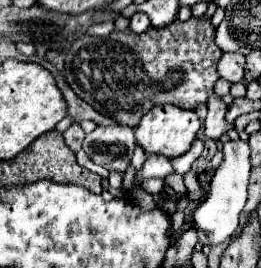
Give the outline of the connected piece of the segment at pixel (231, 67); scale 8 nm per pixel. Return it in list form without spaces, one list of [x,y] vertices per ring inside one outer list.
[[[224,52],[218,62],[218,72],[222,78],[230,82],[240,82],[244,78],[244,54],[240,52]]]

